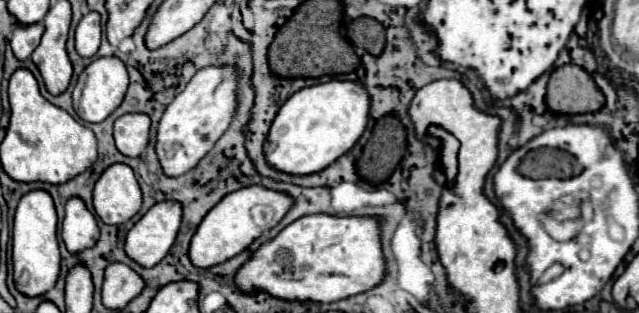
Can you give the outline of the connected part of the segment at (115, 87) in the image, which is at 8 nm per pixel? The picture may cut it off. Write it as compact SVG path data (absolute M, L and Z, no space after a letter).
M99 57L89 67L85 67L85 71L79 75L77 85L73 89L73 107L83 121L101 123L121 105L127 89L129 89L129 73L125 63L117 57Z

